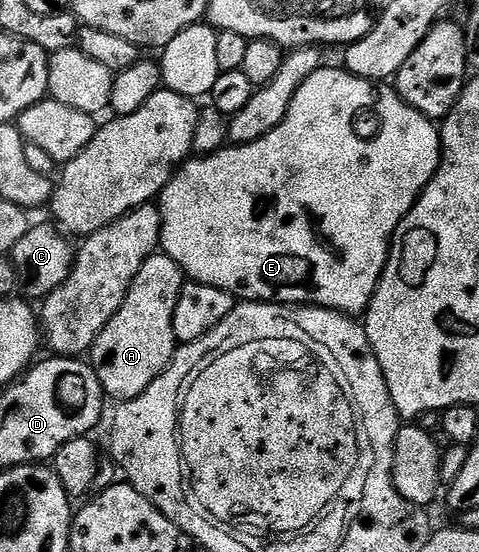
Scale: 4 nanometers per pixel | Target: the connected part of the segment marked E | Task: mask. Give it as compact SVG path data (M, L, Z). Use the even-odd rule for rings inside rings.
M323 67L317 69L312 75L308 75L302 81L302 86L296 91L296 95L292 99L292 103L288 107L288 111L284 115L284 119L280 123L280 127L276 127L266 137L261 137L258 141L253 141L247 145L231 144L229 147L218 149L214 153L195 156L193 159L187 160L182 168L174 174L165 187L163 187L160 194L160 200L157 202L158 210L162 216L162 243L160 246L161 252L167 253L174 262L182 268L183 274L190 281L199 281L205 285L212 287L220 287L224 291L228 291L236 299L241 299L243 302L248 301L264 301L271 305L315 305L321 309L335 309L338 313L347 315L362 315L365 314L366 309L370 305L372 295L376 291L376 287L382 278L382 272L386 266L387 259L390 258L390 244L394 241L394 233L400 227L400 223L408 215L408 211L412 211L412 207L420 199L420 195L428 187L428 183L436 175L438 164L442 161L442 139L440 136L440 129L435 122L426 117L420 111L416 111L408 102L403 101L402 96L399 95L397 88L391 87L386 83L378 83L352 75L344 67L338 69L329 69Z

